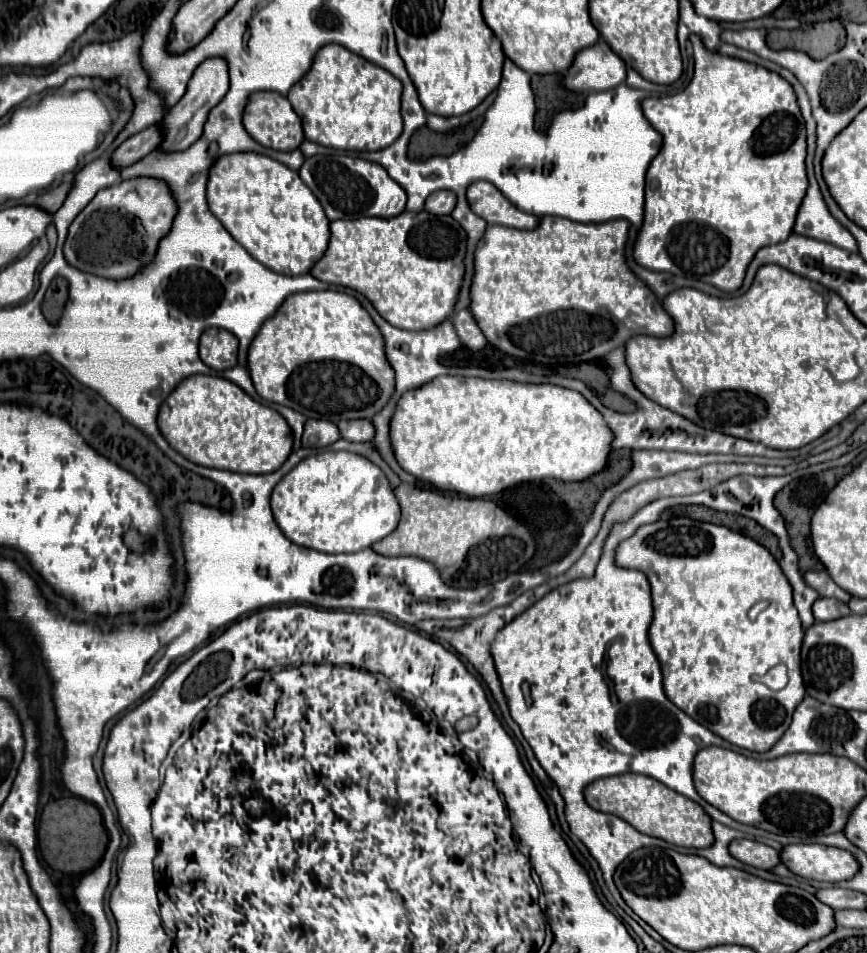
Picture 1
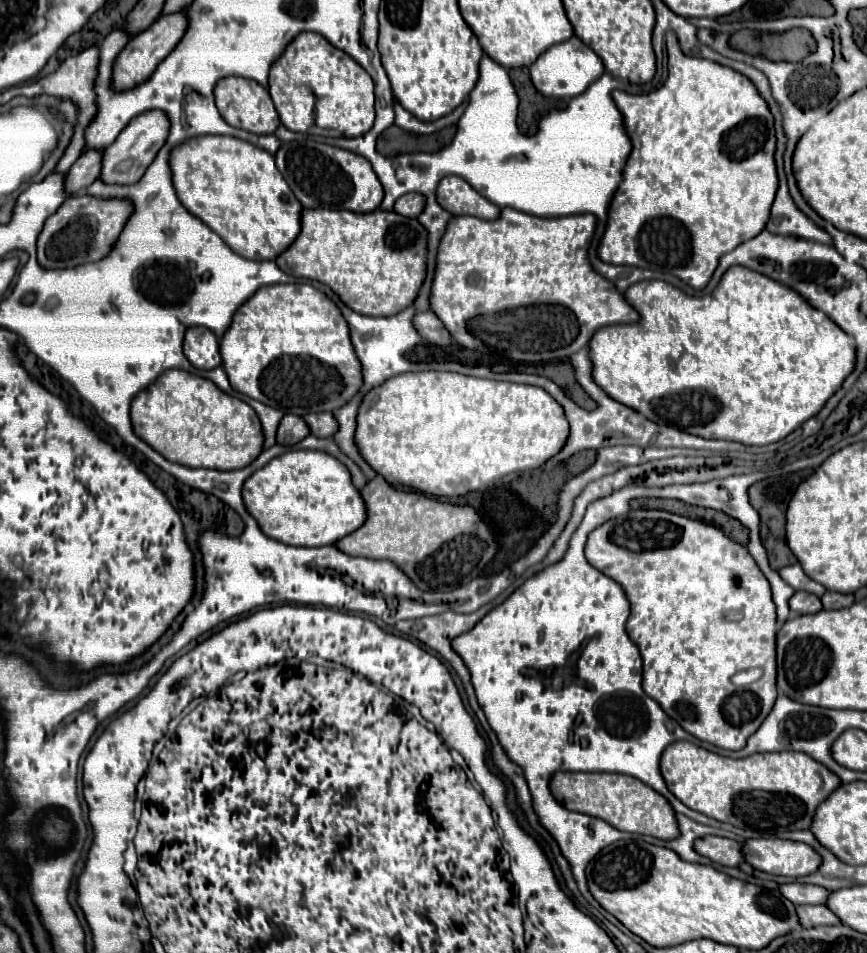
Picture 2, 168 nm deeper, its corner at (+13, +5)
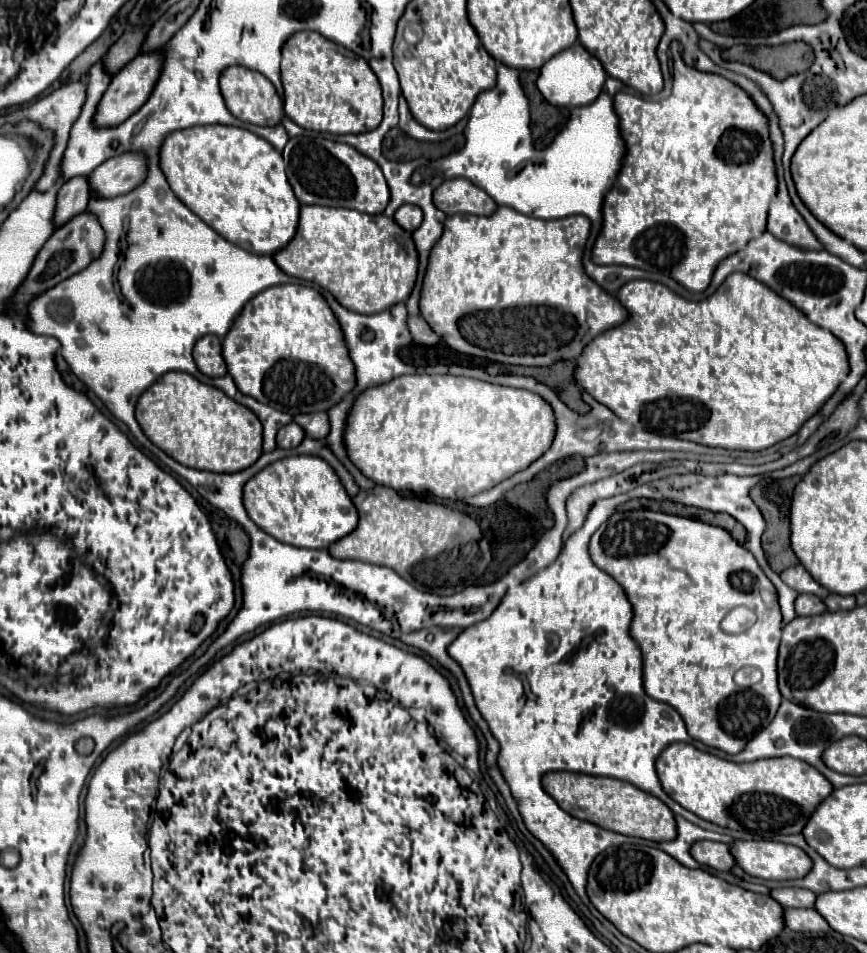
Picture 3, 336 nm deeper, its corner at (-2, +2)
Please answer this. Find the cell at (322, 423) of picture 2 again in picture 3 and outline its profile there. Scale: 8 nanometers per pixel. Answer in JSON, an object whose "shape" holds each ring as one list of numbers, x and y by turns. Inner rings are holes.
{"shape":[[315,412,315,414,303,414,303,416,295,416,293,418,307,436,315,438,315,440,325,440,329,436,329,416,327,412]]}

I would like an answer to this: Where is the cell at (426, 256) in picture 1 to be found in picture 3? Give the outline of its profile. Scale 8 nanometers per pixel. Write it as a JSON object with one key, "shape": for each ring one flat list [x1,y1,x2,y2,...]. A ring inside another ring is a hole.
{"shape":[[301,206,299,232,295,236,297,238,293,240,293,244,283,248,283,252,275,254,273,260,285,274,301,280,311,280,321,288,327,288,347,310,363,314,383,312,399,302,407,302,407,298,415,288,419,270,419,252,415,248,411,232,403,230,393,218,387,218,383,214,377,216,361,214,357,210,345,210,345,208]]}

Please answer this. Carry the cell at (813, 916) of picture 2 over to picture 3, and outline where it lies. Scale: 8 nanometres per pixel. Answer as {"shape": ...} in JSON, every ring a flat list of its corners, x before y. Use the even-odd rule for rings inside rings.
{"shape":[[787,908,785,916,787,916,787,928,791,928,795,932,827,932,827,930,831,930,831,926,827,926,827,920,823,920,823,916,815,908,809,908,809,910]]}

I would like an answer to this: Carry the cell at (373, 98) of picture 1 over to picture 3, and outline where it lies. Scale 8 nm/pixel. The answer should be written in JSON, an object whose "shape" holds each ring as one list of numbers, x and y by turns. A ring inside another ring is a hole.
{"shape":[[295,32,283,46,281,82,285,88,285,114,301,128,327,134,361,134,375,130,383,120,381,84,371,66,345,46,321,36,319,32]]}

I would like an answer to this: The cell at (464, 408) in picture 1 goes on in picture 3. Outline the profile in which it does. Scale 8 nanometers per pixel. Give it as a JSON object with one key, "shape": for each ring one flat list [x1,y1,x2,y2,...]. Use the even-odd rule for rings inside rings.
{"shape":[[415,374,359,394,347,418,345,444,353,464,377,484,395,490,427,490,439,498,469,500,539,460,551,448,555,430,557,422,551,404,529,390,489,384,477,378]]}

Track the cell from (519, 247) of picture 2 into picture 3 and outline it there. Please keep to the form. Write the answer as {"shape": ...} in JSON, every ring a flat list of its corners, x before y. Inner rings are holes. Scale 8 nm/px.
{"shape":[[499,206,497,212,489,218,485,216,469,216,469,214,455,214,445,220,445,232,435,244,429,268,423,280,423,292,421,292,421,316,431,324,431,328,457,352,487,358,501,364,523,364,523,366,551,366,559,360,575,360,581,356,583,348,601,332,623,324,629,318,629,312,623,308,623,304,611,296,607,290,603,290,595,280,591,280,583,268,583,250,587,244,591,232,591,220,587,216,569,216,559,220,537,220,529,218,509,206]]}

